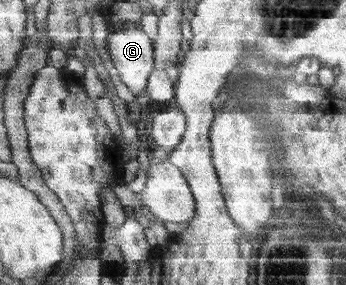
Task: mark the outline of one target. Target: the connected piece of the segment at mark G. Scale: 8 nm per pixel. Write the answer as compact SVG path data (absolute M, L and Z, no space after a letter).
M126 23L121 32L108 39L108 51L121 81L134 97L147 95L149 78L155 69L155 49L141 25Z

